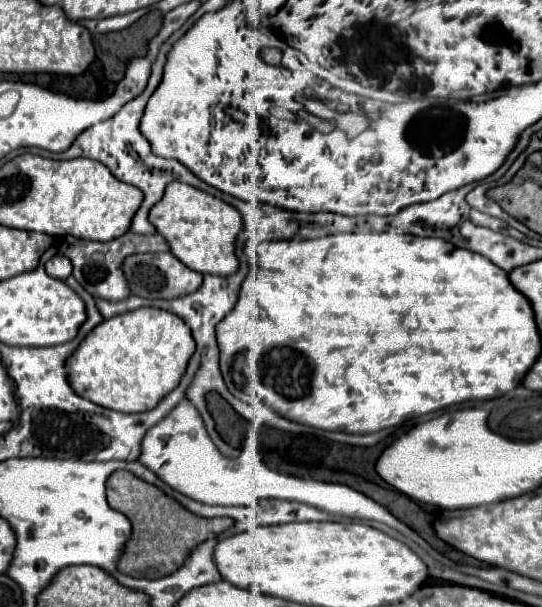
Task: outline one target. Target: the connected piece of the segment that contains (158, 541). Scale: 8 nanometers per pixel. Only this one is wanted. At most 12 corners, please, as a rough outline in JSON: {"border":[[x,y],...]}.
{"border":[[131,471],[107,501],[133,525],[119,559],[131,577],[167,577],[199,543],[235,525],[191,513]]}

